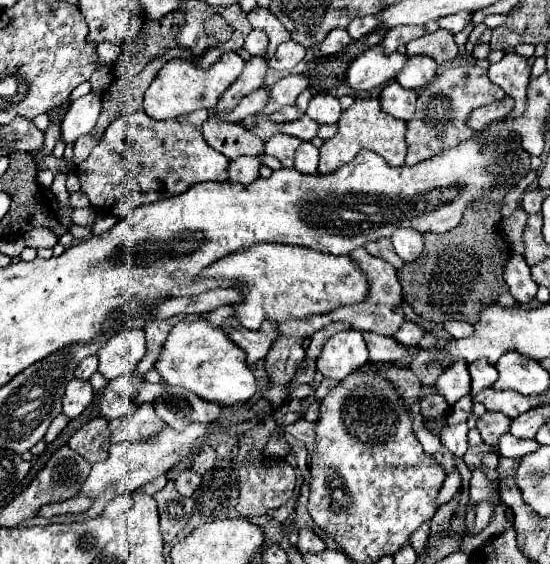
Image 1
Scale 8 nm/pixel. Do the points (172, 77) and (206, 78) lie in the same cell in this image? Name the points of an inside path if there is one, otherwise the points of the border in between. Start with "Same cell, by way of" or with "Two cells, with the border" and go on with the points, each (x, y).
Same cell, by way of (198, 84)

